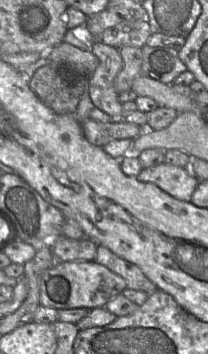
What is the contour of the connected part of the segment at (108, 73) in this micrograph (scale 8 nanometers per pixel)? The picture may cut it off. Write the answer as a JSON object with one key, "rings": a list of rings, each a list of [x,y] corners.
{"rings":[[[97,39],[91,43],[90,50],[98,58],[98,66],[89,78],[88,93],[92,103],[114,121],[124,120],[122,104],[114,87],[114,80],[123,68],[120,50]]]}

